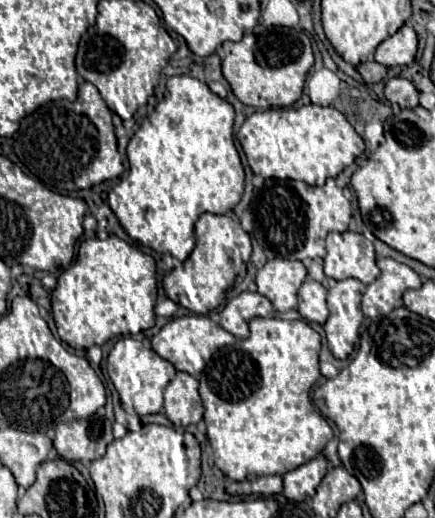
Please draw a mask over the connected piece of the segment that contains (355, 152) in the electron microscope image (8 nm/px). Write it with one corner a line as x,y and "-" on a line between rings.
304,105
300,109
268,109
256,111
250,115
238,131
238,141
246,153
248,165
256,175
264,179
298,179
308,185
324,185
328,177
336,177
344,167
352,165
354,159
364,151
362,137
354,131
354,127
346,121
346,117
334,107
318,107
318,105

